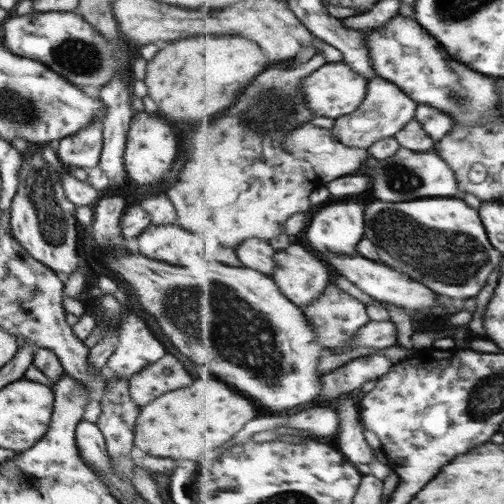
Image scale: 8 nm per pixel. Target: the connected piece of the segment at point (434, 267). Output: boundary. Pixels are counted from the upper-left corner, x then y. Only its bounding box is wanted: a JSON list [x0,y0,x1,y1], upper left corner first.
[366,198,503,298]

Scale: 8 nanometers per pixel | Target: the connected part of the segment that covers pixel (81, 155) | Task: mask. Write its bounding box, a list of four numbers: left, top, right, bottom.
[56,119,102,169]

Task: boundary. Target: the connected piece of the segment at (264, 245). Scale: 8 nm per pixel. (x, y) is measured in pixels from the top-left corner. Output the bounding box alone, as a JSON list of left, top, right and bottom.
[237,238,275,275]

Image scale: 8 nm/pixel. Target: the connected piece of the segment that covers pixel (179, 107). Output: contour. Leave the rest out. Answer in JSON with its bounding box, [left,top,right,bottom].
[146,36,270,122]

